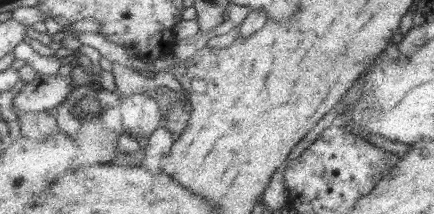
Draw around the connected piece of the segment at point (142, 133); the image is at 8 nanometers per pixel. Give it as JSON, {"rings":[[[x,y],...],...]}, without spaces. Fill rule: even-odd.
{"rings":[[[153,91],[124,96],[120,100],[120,113],[124,131],[133,135],[141,147],[161,125],[162,115]]]}

